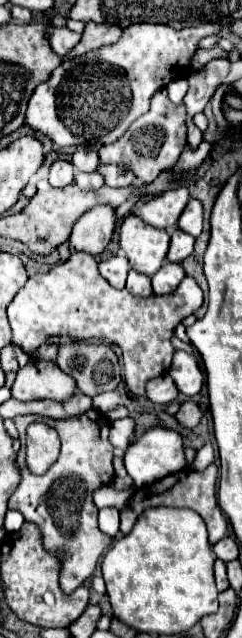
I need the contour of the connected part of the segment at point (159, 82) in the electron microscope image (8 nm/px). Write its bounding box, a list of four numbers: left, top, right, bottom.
[25,23,219,147]

